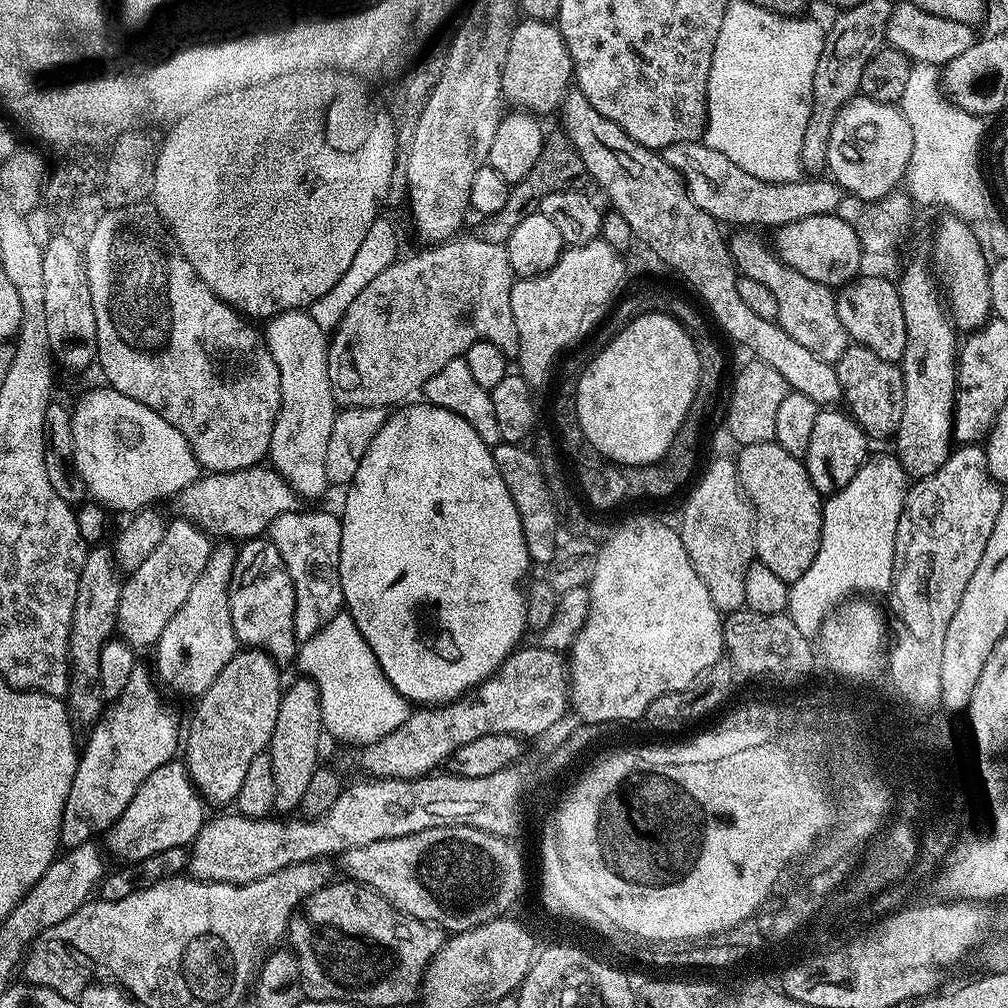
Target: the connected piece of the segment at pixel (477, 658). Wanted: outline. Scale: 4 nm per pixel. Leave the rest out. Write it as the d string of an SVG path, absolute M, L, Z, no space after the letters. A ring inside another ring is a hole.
M427 402L419 403L397 411L400 412L397 416L391 415L385 421L383 431L376 436L366 458L362 460L358 474L354 474L348 490L352 492L345 494L344 512L342 511L340 516L342 550L338 570L342 582L344 608L348 615L354 618L370 650L374 650L394 690L398 690L398 694L402 694L413 705L439 706L460 699L482 681L495 676L505 660L523 641L520 639L528 628L528 602L525 589L520 589L519 584L520 579L527 574L528 568L530 569L530 561L526 538L522 532L522 518L518 518L518 506L514 506L514 498L510 498L510 490L506 490L506 482L502 482L502 474L498 474L498 466L494 466L492 448L486 442L482 442L482 438L478 438L478 430L474 430L474 426L466 422L466 418L458 418L458 414L450 414L450 410L442 410Z

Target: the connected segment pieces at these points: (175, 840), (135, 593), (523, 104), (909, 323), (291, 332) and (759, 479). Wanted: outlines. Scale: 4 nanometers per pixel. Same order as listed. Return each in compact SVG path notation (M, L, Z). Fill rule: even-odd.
M176 758L170 759L142 781L126 810L122 810L120 817L112 823L106 833L107 851L121 856L124 859L121 861L135 862L162 850L191 845L206 822L204 808L206 801L188 777L187 764Z
M176 518L176 521L173 519L169 523L168 530L158 546L158 550L154 550L154 554L150 554L150 558L146 558L146 562L142 562L142 566L138 566L138 570L131 572L123 581L118 614L116 615L116 627L124 641L137 650L151 649L155 645L162 630L166 630L166 622L170 622L170 618L174 618L174 614L178 614L178 610L189 597L190 590L194 590L194 584L198 582L202 570L212 557L213 549L213 537L203 532L191 520Z
M521 19L510 38L503 95L511 103L513 100L517 109L526 112L559 113L573 84L572 56L559 27L547 20Z
M916 260L905 266L904 273L898 279L908 337L902 361L906 398L902 422L894 437L894 455L912 478L934 474L934 470L944 465L948 453L954 448L952 411L956 409L958 332L942 299L941 285L933 269L929 265L928 268L922 261Z
M307 311L281 312L267 321L262 328L265 344L278 366L280 375L280 413L274 426L272 441L268 447L271 467L280 473L297 497L316 500L330 488L326 474L326 448L330 443L330 430L334 430L334 418L338 411L336 399L332 397L332 387L328 377L328 346L325 329L314 322Z
M773 441L758 442L757 444L745 444L739 449L740 453L735 453L736 473L740 476L740 486L744 490L745 496L748 497L748 503L752 506L752 515L756 525L756 560L764 564L773 574L778 574L778 578L793 582L805 574L810 569L810 564L814 562L815 555L819 552L820 539L823 530L823 510L822 497L820 492L814 486L814 482L810 482L810 474L804 469L803 459L799 456L791 456L786 454L786 450L782 450L782 446Z

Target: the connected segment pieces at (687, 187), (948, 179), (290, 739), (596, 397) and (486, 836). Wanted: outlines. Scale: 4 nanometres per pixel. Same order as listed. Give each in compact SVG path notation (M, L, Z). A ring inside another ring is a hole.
M693 142L690 144L675 144L669 148L663 149L662 152L665 162L678 173L684 182L684 190L688 197L694 202L694 206L701 207L706 214L710 215L721 225L736 224L732 226L743 226L745 229L752 230L775 230L786 226L790 222L798 222L802 218L810 218L818 214L827 212L835 213L840 207L842 199L842 189L835 180L831 178L793 178L790 182L773 184L771 180L754 178L754 174L746 174L742 166L730 162L726 154L718 154L706 143Z
M913 63L898 107L906 122L910 122L910 134L914 134L914 150L902 181L907 195L917 205L945 204L948 207L945 209L964 220L981 241L987 242L990 238L988 227L993 221L990 214L998 211L998 204L995 199L992 201L984 172L980 169L985 117L962 110L944 95L942 72L935 64Z
M299 679L289 688L287 685L283 689L278 706L278 722L266 749L270 766L274 766L275 811L280 814L292 814L299 809L302 793L321 763L320 736L322 737L324 719L320 709L320 691L315 680Z
M663 311L648 312L597 351L581 374L576 406L583 439L614 465L663 461L691 408L698 384L697 351L683 325Z
M457 824L446 828L431 828L430 830L422 830L418 834L410 834L402 838L390 838L382 842L370 842L370 846L358 846L350 849L349 852L343 853L339 857L340 864L344 867L344 872L349 881L362 884L366 888L373 888L379 896L386 898L386 902L390 902L390 906L394 906L400 912L405 912L407 916L412 916L416 920L420 920L424 924L431 924L437 928L443 928L445 933L453 934L462 931L470 931L480 924L486 924L491 920L503 917L505 914L511 913L511 908L515 906L516 899L524 892L524 860L520 857L520 852L515 848L511 839L503 836L495 836L489 832L483 832L477 828L468 828L464 824Z

